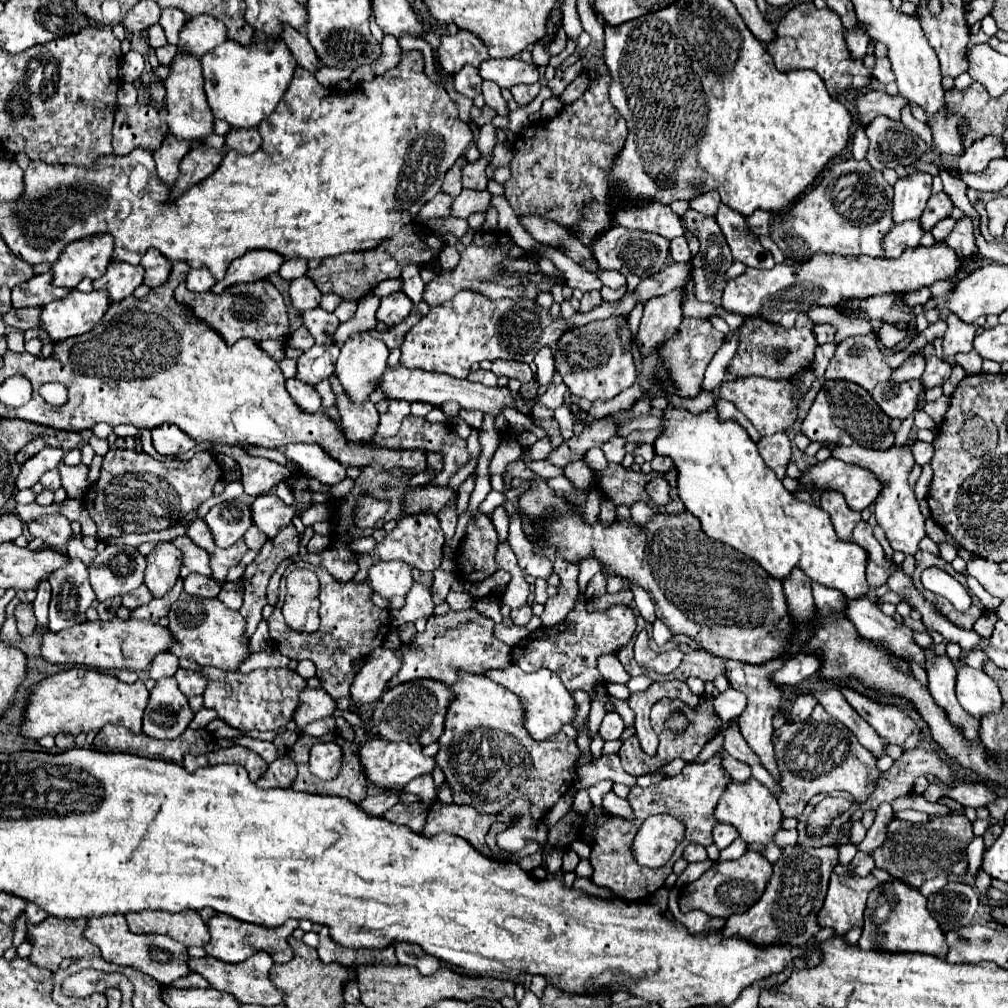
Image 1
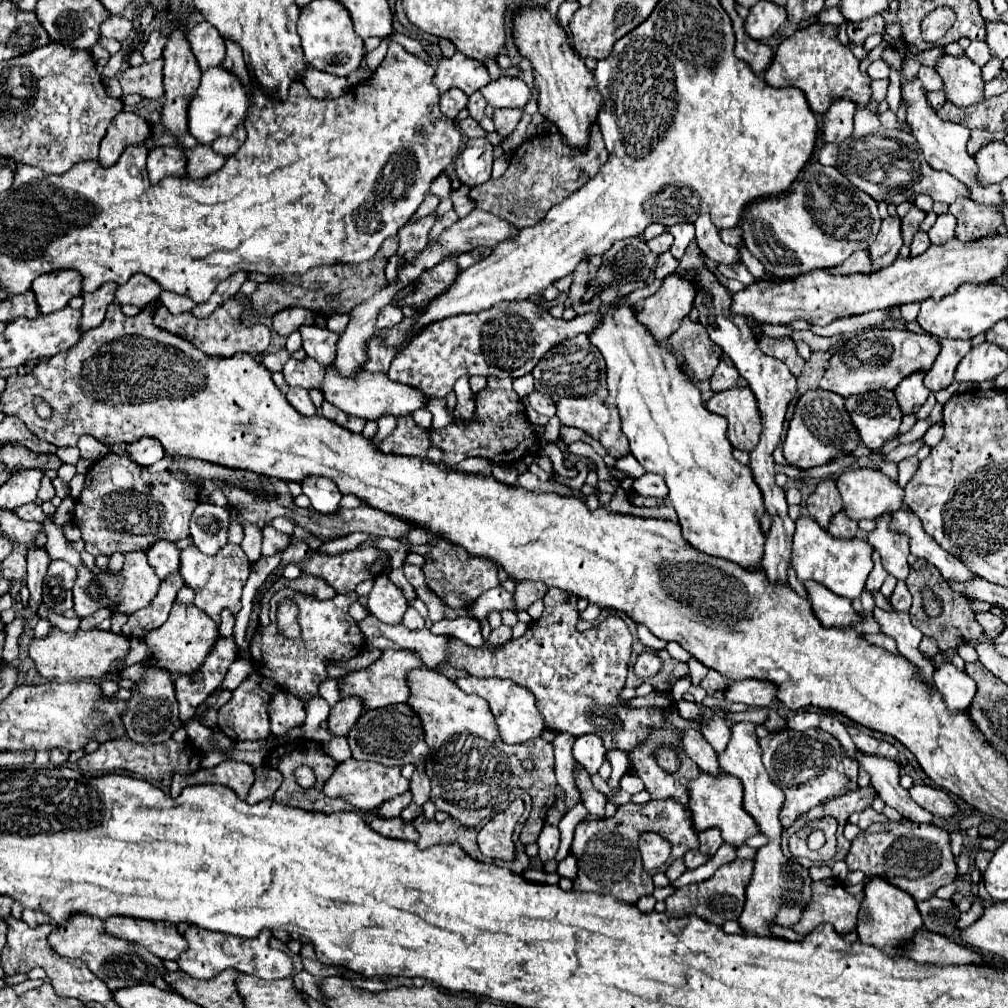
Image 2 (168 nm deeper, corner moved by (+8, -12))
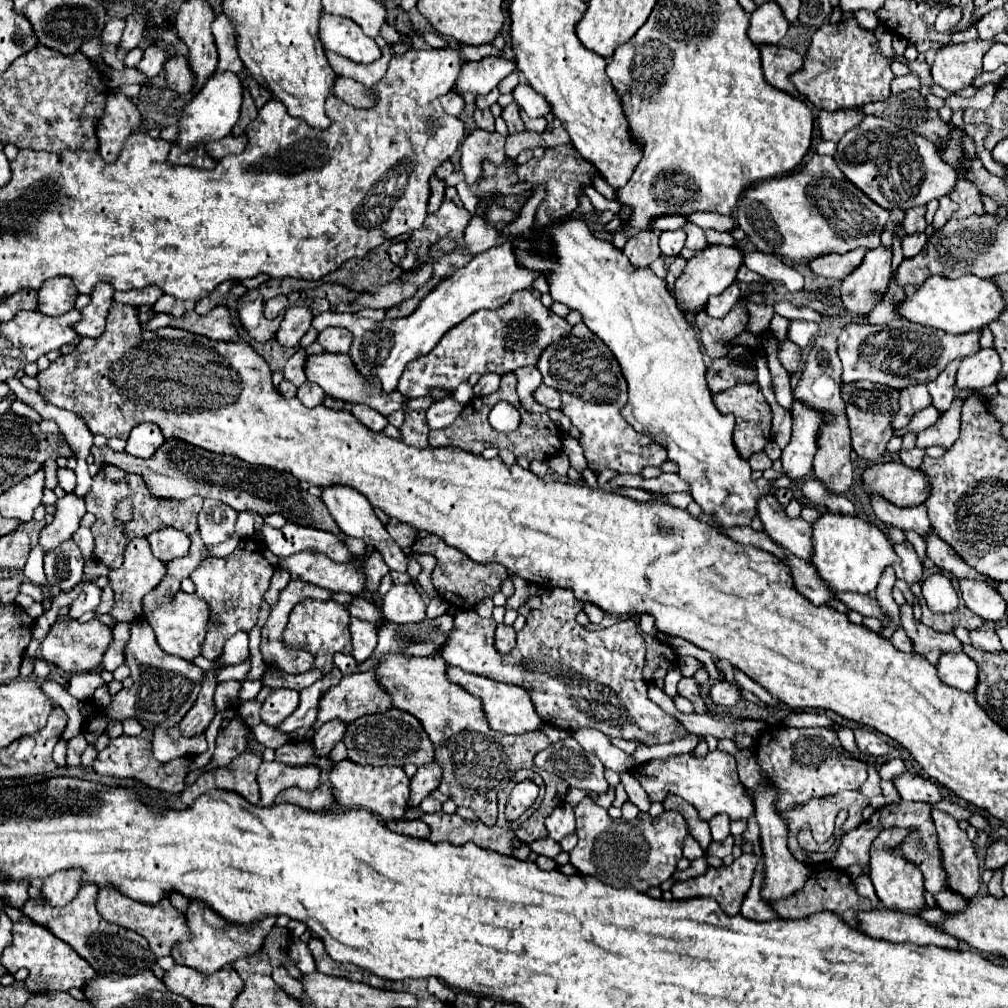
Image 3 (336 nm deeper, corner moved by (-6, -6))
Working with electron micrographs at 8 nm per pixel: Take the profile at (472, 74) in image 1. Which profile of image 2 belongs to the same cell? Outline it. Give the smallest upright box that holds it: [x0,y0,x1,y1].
[441,89,469,119]

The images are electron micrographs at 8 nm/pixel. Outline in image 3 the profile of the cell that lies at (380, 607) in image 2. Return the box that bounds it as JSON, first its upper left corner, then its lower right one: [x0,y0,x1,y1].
[383,583,425,623]

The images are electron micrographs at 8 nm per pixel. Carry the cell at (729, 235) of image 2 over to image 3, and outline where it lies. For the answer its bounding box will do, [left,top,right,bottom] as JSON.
[685,213,735,231]

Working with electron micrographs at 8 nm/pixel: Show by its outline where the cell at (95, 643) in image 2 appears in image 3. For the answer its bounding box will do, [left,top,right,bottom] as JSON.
[41,619,111,673]

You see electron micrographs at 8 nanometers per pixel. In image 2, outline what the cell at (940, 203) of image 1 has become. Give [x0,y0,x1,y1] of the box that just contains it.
[901,207,927,245]

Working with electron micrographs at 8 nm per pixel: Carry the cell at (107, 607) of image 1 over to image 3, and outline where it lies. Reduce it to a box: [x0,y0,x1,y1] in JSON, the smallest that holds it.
[95,585,113,615]

